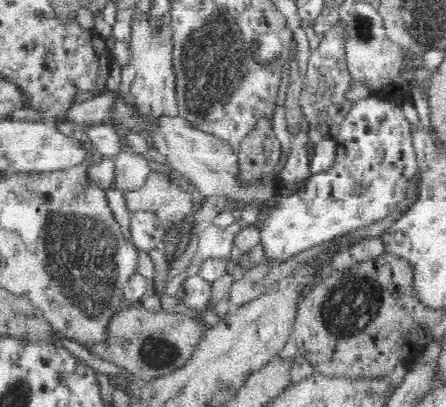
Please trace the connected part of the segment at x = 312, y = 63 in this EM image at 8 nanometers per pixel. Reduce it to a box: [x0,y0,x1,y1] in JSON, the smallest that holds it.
[300,29,352,140]

